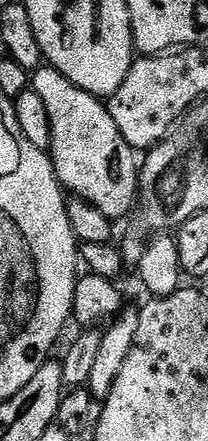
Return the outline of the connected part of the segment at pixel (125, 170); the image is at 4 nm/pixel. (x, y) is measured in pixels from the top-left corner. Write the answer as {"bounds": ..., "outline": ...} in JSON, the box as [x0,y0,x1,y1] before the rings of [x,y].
{"bounds":[31,64,139,220],"outline":[[[48,64],[32,71],[31,89],[43,99],[51,120],[51,144],[47,153],[61,189],[87,200],[87,204],[110,220],[118,220],[128,210],[130,213],[139,197],[139,158],[127,140],[123,140],[119,128],[115,128],[108,105],[83,92],[83,88],[73,86],[63,72]]]}

